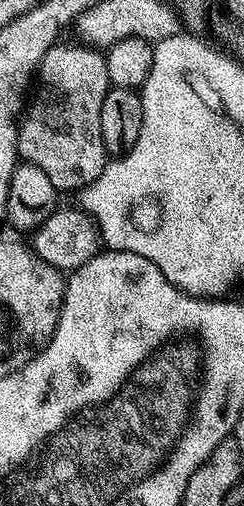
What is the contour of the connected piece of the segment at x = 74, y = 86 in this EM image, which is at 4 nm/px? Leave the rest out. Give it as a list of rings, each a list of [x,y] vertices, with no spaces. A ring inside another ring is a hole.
[[[57,45],[44,54],[38,68],[40,92],[37,93],[33,103],[31,100],[27,104],[26,114],[19,120],[16,133],[16,149],[19,158],[30,165],[38,165],[38,169],[46,173],[46,178],[60,193],[83,191],[99,177],[104,166],[110,162],[109,153],[102,141],[102,101],[106,101],[106,93],[110,89],[106,58],[91,46],[79,46]]]

